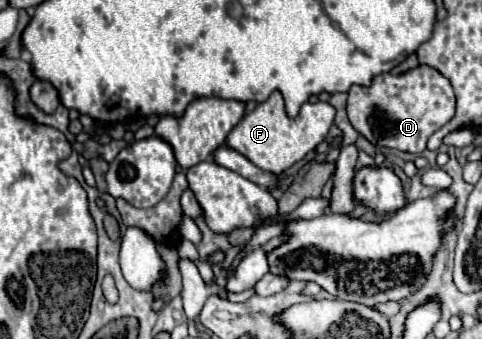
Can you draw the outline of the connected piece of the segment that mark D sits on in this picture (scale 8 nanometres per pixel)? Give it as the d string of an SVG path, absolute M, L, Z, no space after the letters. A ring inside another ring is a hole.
M418 66L404 74L380 74L372 86L352 86L348 92L348 118L352 126L376 146L420 154L428 138L450 122L456 110L450 82L430 66Z

